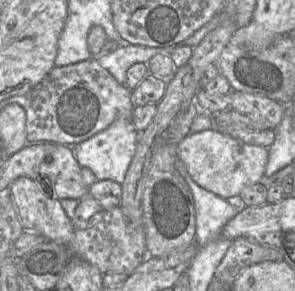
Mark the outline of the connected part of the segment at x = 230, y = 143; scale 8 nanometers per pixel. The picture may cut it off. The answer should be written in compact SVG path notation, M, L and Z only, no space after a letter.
M216 128L189 133L177 144L177 157L184 163L191 178L204 189L229 201L237 201L242 190L260 181L268 162L268 148L247 144Z

